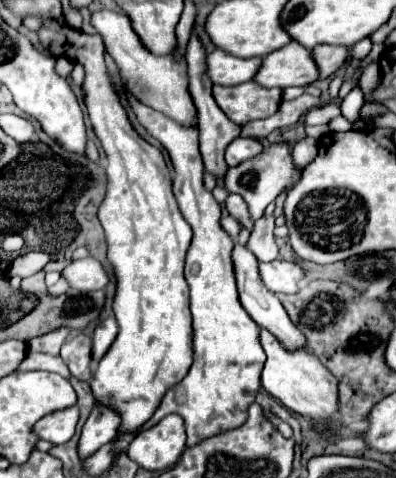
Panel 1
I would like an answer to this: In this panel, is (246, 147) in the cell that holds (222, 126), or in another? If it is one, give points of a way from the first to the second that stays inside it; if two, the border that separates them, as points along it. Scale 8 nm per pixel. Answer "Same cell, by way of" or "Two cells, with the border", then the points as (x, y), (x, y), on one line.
Two cells, with the border (228, 167), (224, 157), (225, 150), (240, 135)

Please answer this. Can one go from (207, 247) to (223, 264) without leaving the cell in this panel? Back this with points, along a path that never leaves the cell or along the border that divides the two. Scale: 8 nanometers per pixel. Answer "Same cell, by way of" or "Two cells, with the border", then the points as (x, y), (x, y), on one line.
Same cell, by way of (209, 261)

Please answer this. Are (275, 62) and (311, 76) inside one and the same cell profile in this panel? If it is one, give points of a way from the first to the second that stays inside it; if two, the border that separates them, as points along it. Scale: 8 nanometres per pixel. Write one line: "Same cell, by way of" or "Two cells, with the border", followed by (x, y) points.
Same cell, by way of (311, 75)

